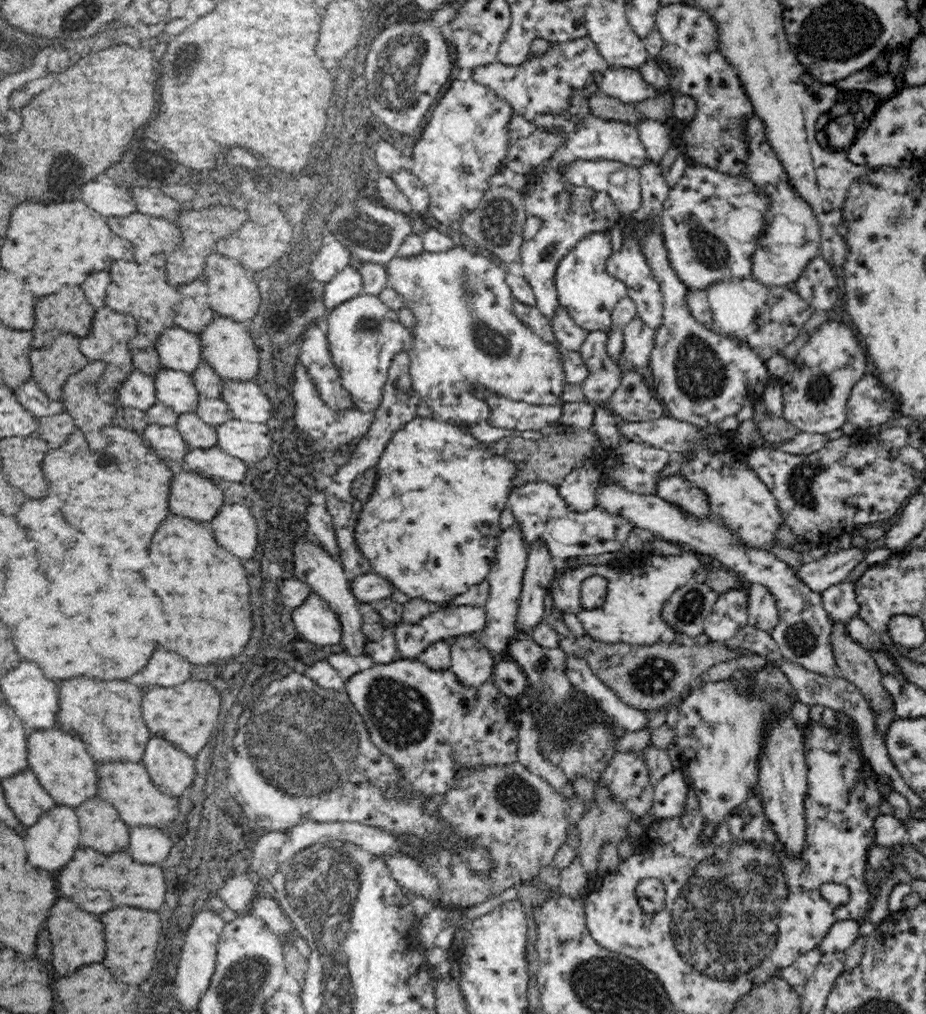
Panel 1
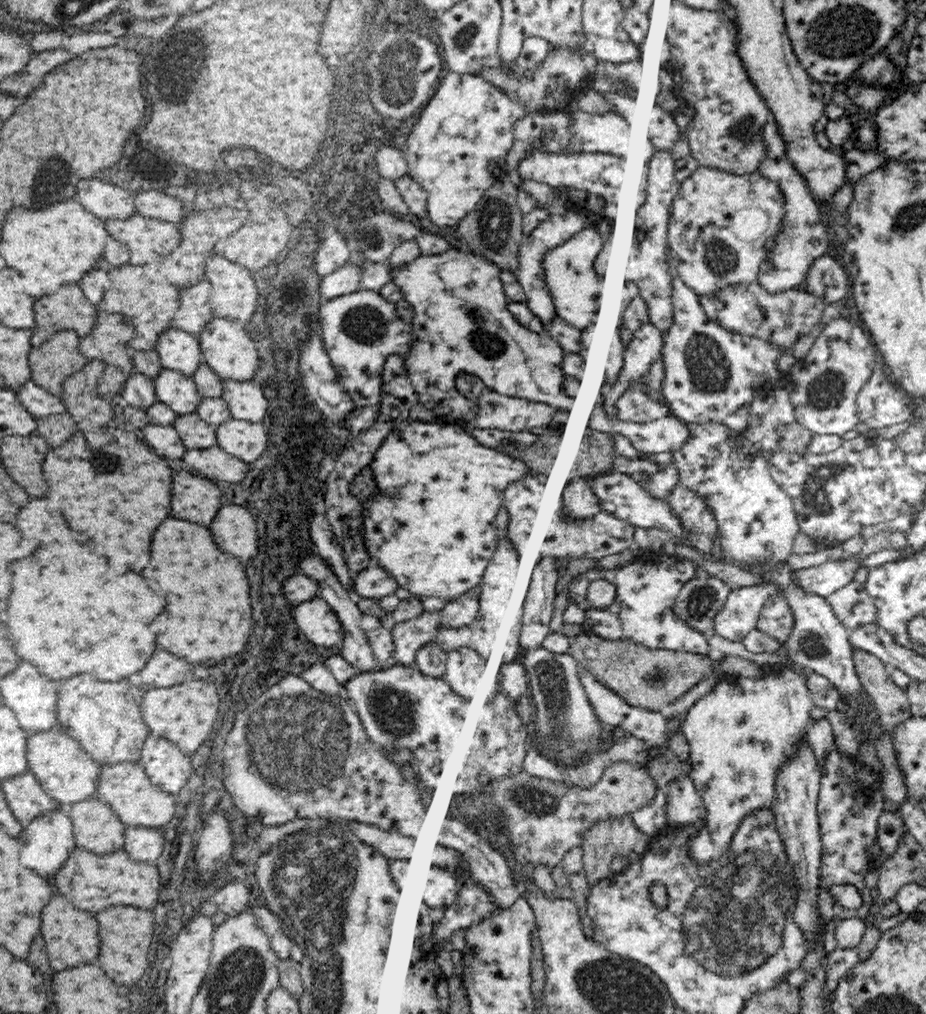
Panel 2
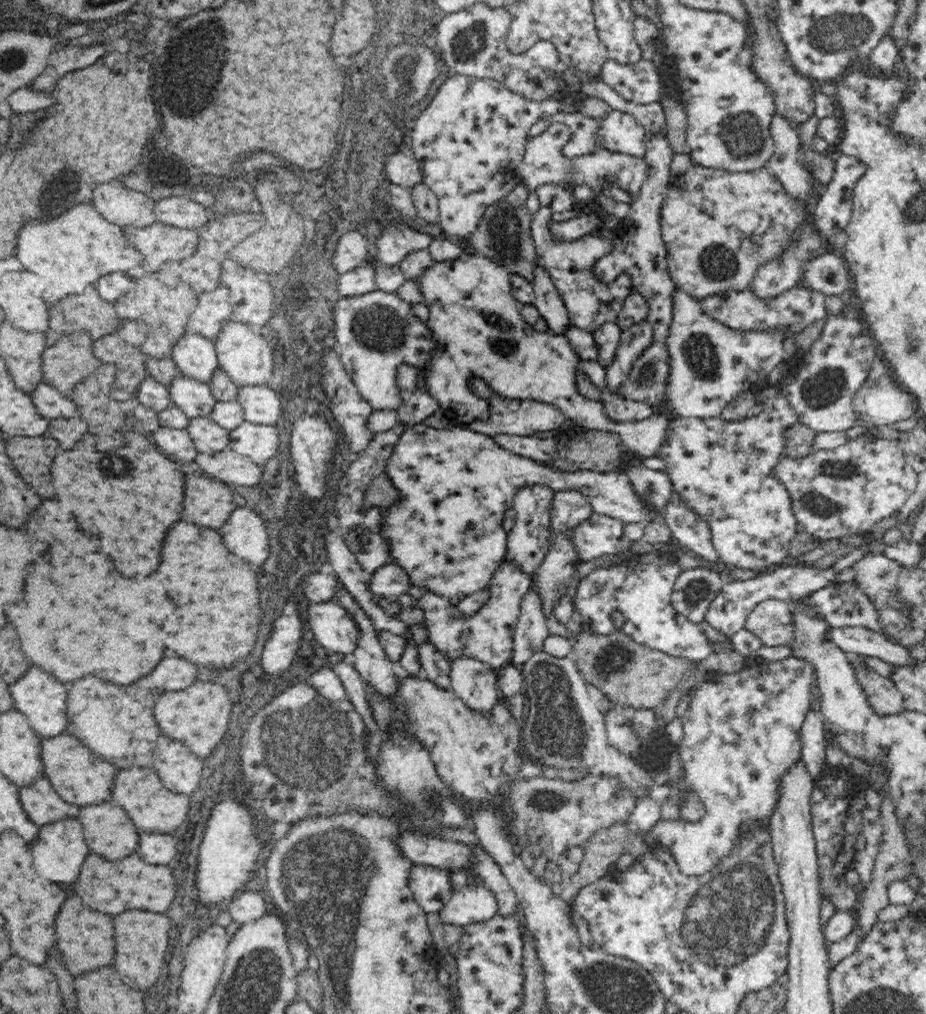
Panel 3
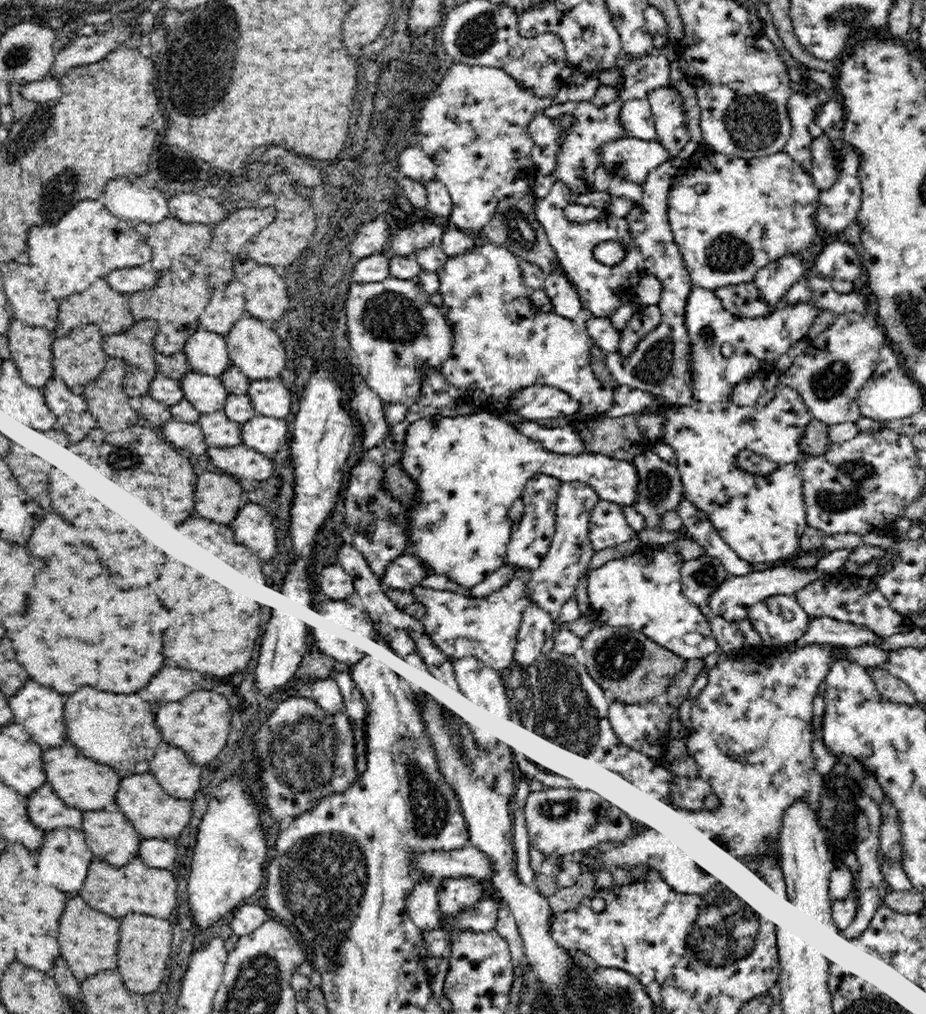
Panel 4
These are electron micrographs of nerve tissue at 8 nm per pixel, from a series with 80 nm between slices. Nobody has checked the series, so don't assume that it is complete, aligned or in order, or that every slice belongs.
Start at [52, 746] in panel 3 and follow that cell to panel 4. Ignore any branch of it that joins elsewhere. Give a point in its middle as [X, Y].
[84, 785]

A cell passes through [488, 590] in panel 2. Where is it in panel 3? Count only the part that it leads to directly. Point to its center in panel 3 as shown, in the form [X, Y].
[489, 635]

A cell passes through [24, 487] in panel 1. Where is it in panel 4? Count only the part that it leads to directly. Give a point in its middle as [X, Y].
[31, 464]

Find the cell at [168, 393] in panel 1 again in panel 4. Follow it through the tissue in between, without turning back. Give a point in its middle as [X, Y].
[207, 394]

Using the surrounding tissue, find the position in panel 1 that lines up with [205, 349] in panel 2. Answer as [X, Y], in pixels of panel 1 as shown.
[213, 351]

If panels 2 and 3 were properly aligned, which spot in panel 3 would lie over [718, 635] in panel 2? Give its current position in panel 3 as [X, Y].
[710, 633]

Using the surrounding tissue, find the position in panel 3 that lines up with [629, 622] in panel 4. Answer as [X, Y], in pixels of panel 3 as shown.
[624, 631]

